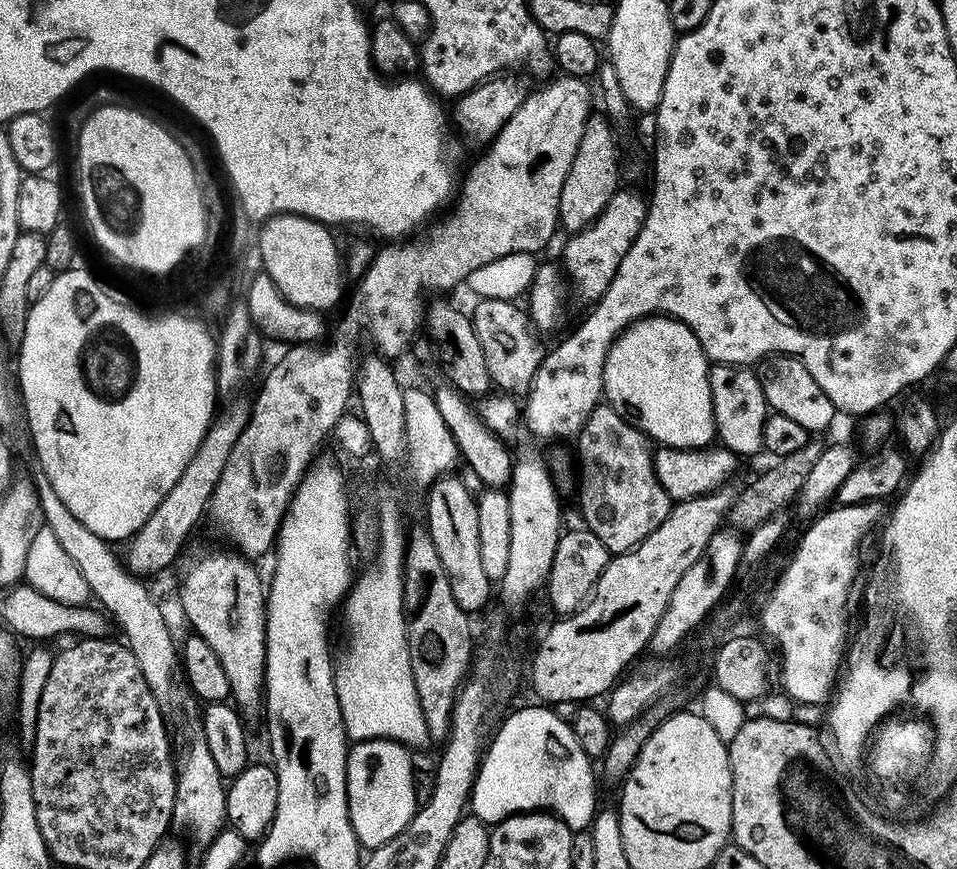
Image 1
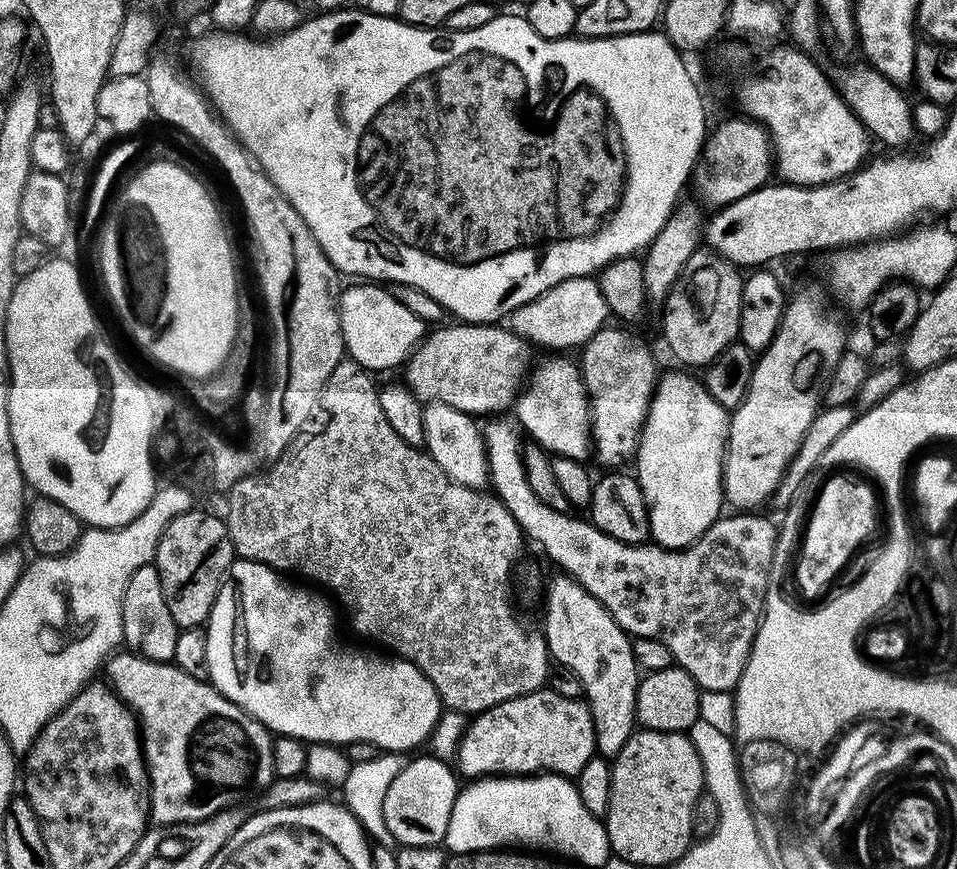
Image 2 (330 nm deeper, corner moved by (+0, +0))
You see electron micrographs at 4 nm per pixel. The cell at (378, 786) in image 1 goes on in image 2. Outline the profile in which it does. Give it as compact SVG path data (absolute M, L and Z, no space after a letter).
M435 755L409 759L386 790L384 820L388 830L400 846L440 846L450 822L452 807L458 791L458 776L443 759Z

